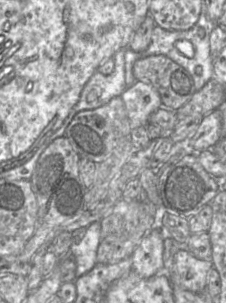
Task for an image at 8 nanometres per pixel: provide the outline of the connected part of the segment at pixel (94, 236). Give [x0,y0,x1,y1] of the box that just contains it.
[70,222,101,277]

